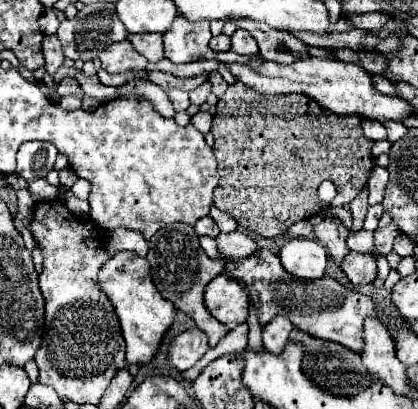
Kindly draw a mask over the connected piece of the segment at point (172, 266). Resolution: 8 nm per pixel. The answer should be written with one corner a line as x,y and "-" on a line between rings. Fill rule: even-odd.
172,223
168,227
162,227
152,239
150,239
150,253
148,253
148,263
150,263
150,275
152,275
152,283
156,285
156,289
160,291
160,295
168,301
174,303
176,309
184,311
186,315
190,315
196,323
196,327
200,331
204,331
208,335
210,347
216,347
218,341
230,331
226,325
222,325
220,321
216,321
206,305
204,305
204,289
206,285
218,277
224,269
222,261
214,261
210,259
204,249
198,245
198,237
194,235
194,231
190,229
190,225
186,223

